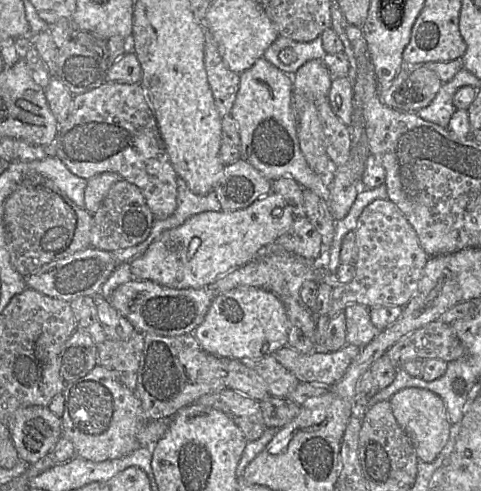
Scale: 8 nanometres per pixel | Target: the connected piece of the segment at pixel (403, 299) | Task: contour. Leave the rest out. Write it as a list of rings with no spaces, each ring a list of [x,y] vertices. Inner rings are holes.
[[[377,199],[364,208],[355,229],[358,257],[354,278],[346,284],[336,284],[332,293],[328,315],[333,318],[350,304],[362,304],[368,308],[405,305],[417,291],[429,256],[421,248],[418,236],[399,208],[389,199]]]

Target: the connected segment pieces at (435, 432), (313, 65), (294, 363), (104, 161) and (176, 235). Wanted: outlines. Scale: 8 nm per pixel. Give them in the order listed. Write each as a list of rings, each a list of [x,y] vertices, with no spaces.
[[[409,387],[395,393],[389,400],[398,424],[412,441],[418,459],[432,462],[446,446],[451,423],[443,400],[430,390]]]
[[[322,60],[308,61],[292,77],[293,95],[304,95],[315,103],[327,99],[332,77]]]
[[[347,344],[336,352],[303,354],[287,345],[273,356],[300,382],[319,382],[332,386],[343,378],[361,349]]]
[[[106,81],[101,86],[74,96],[67,119],[59,125],[55,139],[56,156],[76,176],[89,180],[104,173],[114,172],[137,186],[155,220],[171,216],[177,207],[177,173],[161,137],[156,117],[140,83],[124,84]]]
[[[273,191],[257,199],[250,206],[244,209],[235,210],[235,211],[217,211],[217,212],[206,211],[206,212],[196,214],[188,218],[182,225],[162,232],[160,236],[155,241],[153,241],[153,243],[148,247],[148,249],[143,254],[137,255],[130,261],[130,268],[131,268],[133,279],[150,280],[162,286],[166,286],[166,287],[174,288],[174,289],[206,288],[208,285],[216,282],[217,280],[227,275],[228,273],[244,266],[245,264],[249,263],[251,260],[260,256],[265,249],[268,249],[268,246],[275,244],[276,239],[280,237],[282,234],[286,233],[290,229],[294,220],[295,220],[295,217],[290,205],[286,202],[283,196]]]

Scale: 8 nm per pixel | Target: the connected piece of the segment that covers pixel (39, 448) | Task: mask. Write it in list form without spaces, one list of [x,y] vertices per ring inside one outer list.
[[[34,405],[17,409],[9,418],[9,429],[19,458],[29,465],[48,455],[62,436],[61,417],[56,416],[48,406]]]

